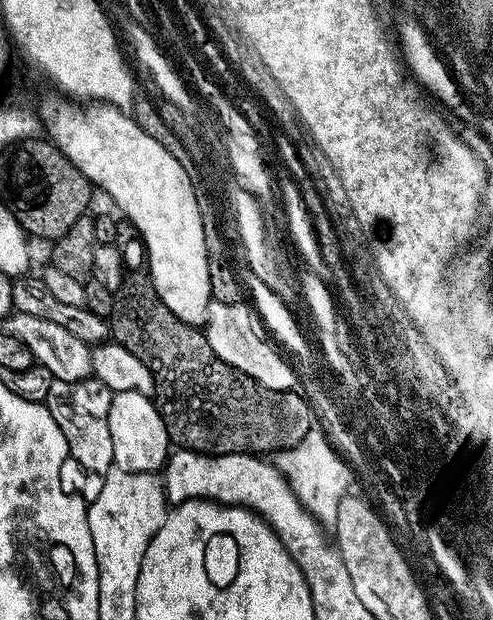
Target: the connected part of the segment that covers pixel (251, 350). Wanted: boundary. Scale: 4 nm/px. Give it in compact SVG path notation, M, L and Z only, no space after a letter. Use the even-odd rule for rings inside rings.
M212 301L207 309L205 322L205 336L209 347L215 352L219 361L223 361L236 373L244 373L246 377L252 377L261 387L269 387L273 391L294 390L297 385L296 366L286 356L279 357L276 361L271 358L276 346L269 340L256 310L250 304L247 305L246 303L230 305ZM259 357L267 358L259 361Z

